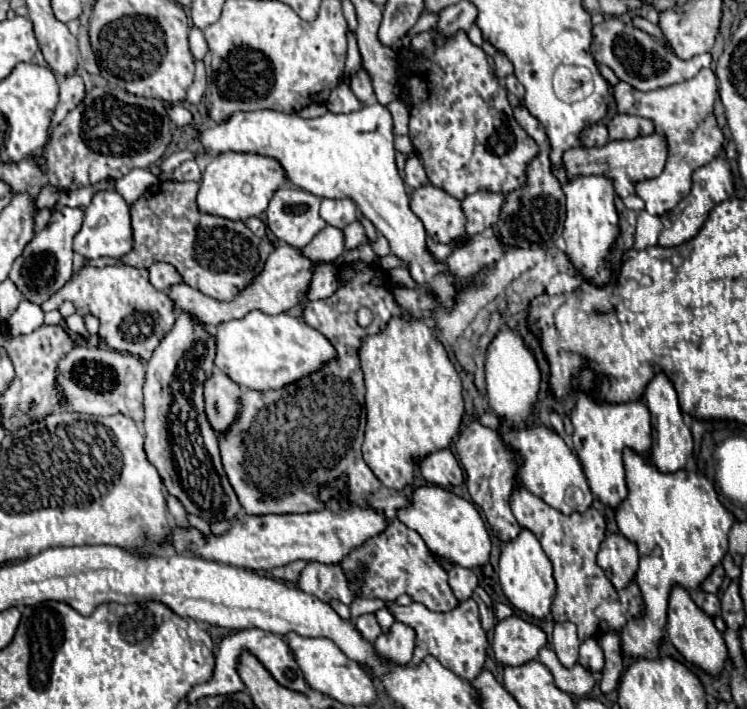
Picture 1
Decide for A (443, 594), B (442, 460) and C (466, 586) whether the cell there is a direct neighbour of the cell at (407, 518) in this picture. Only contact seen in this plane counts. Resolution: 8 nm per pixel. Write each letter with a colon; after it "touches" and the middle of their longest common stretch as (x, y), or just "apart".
A: touches (429, 549)
B: touches (437, 485)
C: touches (462, 566)

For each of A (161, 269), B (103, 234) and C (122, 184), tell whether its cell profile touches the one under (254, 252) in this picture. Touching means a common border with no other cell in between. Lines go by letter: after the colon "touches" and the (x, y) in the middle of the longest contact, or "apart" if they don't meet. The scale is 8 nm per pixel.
A: touches (169, 264)
B: touches (126, 252)
C: touches (144, 192)

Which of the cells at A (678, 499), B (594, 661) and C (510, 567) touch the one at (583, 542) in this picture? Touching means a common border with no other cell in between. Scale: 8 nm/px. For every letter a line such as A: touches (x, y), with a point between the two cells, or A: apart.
A: touches (642, 605)
B: touches (589, 637)
C: touches (551, 564)

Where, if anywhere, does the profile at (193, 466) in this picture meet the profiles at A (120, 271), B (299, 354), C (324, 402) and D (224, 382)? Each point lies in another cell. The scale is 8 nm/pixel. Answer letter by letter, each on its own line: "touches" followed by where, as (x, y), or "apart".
A: touches (163, 337)
B: touches (214, 349)
C: touches (227, 475)
D: touches (204, 403)

